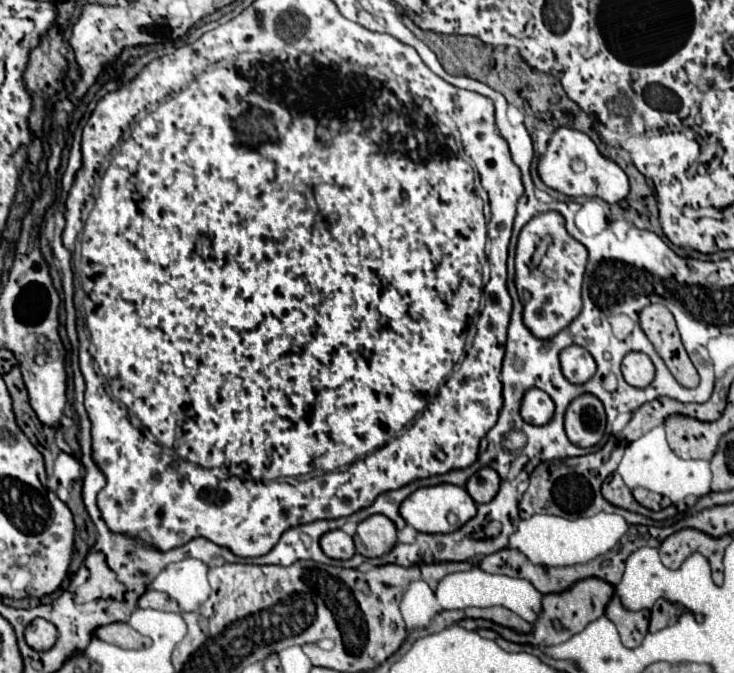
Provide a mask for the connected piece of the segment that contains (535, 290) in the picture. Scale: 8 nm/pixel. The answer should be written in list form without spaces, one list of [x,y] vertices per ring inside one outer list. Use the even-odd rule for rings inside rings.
[[[545,212],[523,226],[515,254],[515,286],[519,300],[523,298],[523,324],[535,338],[551,340],[579,316],[585,264],[587,250],[567,234],[561,214]]]

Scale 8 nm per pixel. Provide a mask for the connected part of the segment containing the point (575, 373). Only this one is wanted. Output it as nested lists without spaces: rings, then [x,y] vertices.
[[[581,346],[565,348],[559,358],[561,358],[561,370],[565,378],[573,384],[585,384],[597,372],[597,364],[593,356]]]

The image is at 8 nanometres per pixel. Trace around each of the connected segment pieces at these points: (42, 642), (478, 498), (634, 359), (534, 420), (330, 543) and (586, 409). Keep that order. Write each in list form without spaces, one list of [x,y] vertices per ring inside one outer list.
[[[43,618],[33,620],[29,624],[29,628],[25,630],[25,642],[33,650],[37,650],[37,652],[43,652],[43,650],[53,648],[55,640],[57,640],[57,628],[51,622],[43,620]]]
[[[481,468],[479,472],[475,472],[469,478],[465,488],[471,494],[471,498],[475,500],[475,504],[487,504],[499,492],[499,482],[501,482],[499,474],[493,468]]]
[[[629,352],[623,358],[621,372],[623,372],[625,382],[635,386],[635,388],[647,388],[653,382],[653,378],[655,378],[653,362],[643,352]]]
[[[531,388],[521,402],[521,418],[533,426],[545,426],[555,414],[555,404],[547,392]]]
[[[343,530],[327,532],[321,538],[321,550],[335,560],[349,560],[355,554],[355,542],[351,536],[347,536]]]
[[[579,396],[569,404],[565,414],[565,432],[575,446],[591,448],[601,442],[605,434],[605,410],[595,396]]]

